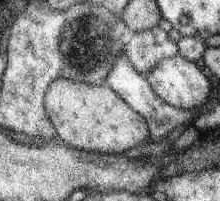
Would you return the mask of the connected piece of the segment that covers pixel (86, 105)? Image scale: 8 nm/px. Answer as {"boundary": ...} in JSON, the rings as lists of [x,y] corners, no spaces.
{"boundary":[[[59,77],[52,80],[51,84],[45,89],[42,96],[42,107],[45,109],[46,117],[54,128],[56,140],[78,151],[121,154],[139,144],[142,140],[150,141],[146,120],[140,114],[131,110],[119,96],[103,84],[90,85],[81,81],[72,81]]]}

